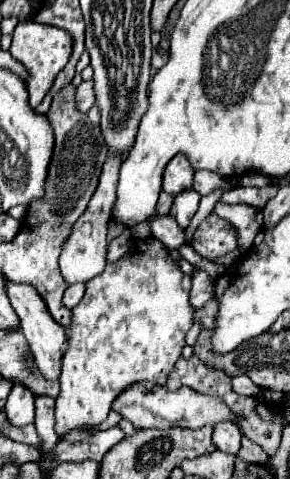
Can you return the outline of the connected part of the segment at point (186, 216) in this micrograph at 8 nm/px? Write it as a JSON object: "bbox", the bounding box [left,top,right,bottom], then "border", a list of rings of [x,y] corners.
{"bbox":[171,191,201,229],"border":[[[183,191],[175,197],[175,203],[171,207],[171,215],[177,219],[181,229],[187,229],[189,221],[193,219],[193,215],[197,213],[197,205],[199,205],[201,195],[197,191]]]}

